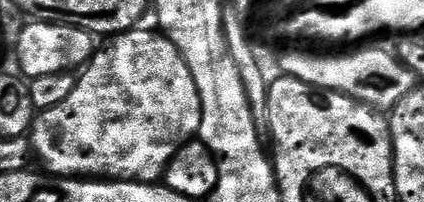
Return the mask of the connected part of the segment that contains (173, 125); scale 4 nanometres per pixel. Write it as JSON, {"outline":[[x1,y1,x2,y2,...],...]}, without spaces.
{"outline":[[135,28,129,30,127,34,117,35,113,39,111,46,106,46,95,53,92,61,85,67,84,75,81,74,75,81,72,96,68,100,56,104,56,108,48,108,41,111,35,117,32,127,32,145,36,151,37,161,42,161,47,171,51,175,63,178,85,178,87,180,121,180,123,182,149,182,157,183,165,175,171,160,176,156,176,152,188,142,195,141,198,129,202,123,202,100,198,85,188,64,186,57,178,50,176,44,165,33,157,32,153,34,150,30]]}

